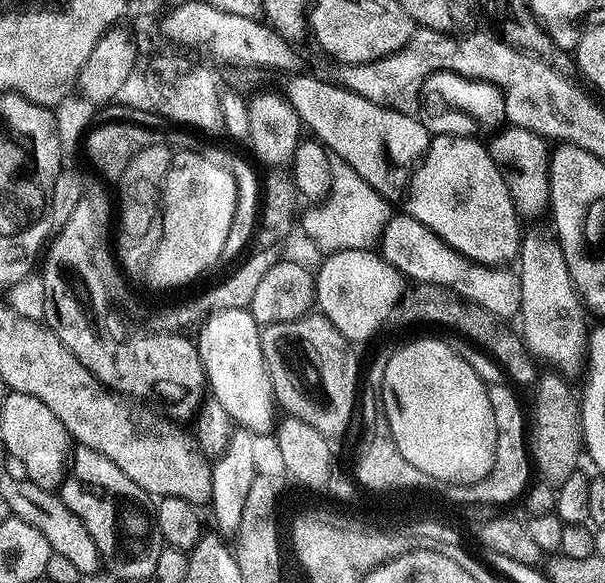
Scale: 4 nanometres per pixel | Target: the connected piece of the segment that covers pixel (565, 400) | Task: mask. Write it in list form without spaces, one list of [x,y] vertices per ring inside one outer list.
[[[557,370],[542,371],[538,375],[535,383],[532,385],[533,391],[533,412],[531,408],[531,427],[527,432],[527,443],[529,445],[529,454],[531,464],[534,469],[541,471],[540,479],[554,486],[567,482],[573,472],[578,471],[577,464],[583,460],[583,437],[581,435],[581,406],[578,393],[573,392],[573,388],[564,380],[562,373]]]

